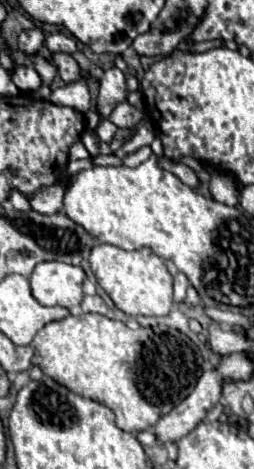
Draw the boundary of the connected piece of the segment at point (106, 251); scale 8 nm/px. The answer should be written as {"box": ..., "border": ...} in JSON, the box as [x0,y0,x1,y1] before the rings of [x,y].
{"box":[90,245,172,317],"border":[[[96,245],[90,255],[90,265],[98,279],[98,285],[126,315],[162,317],[172,311],[172,275],[168,273],[164,261],[158,255],[154,255],[148,247],[138,251],[124,251],[114,245]]]}

